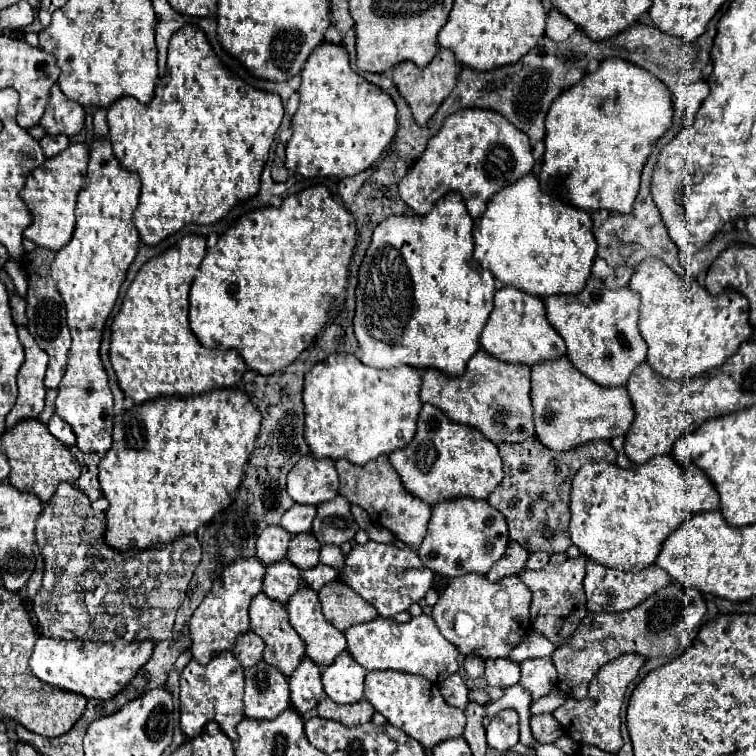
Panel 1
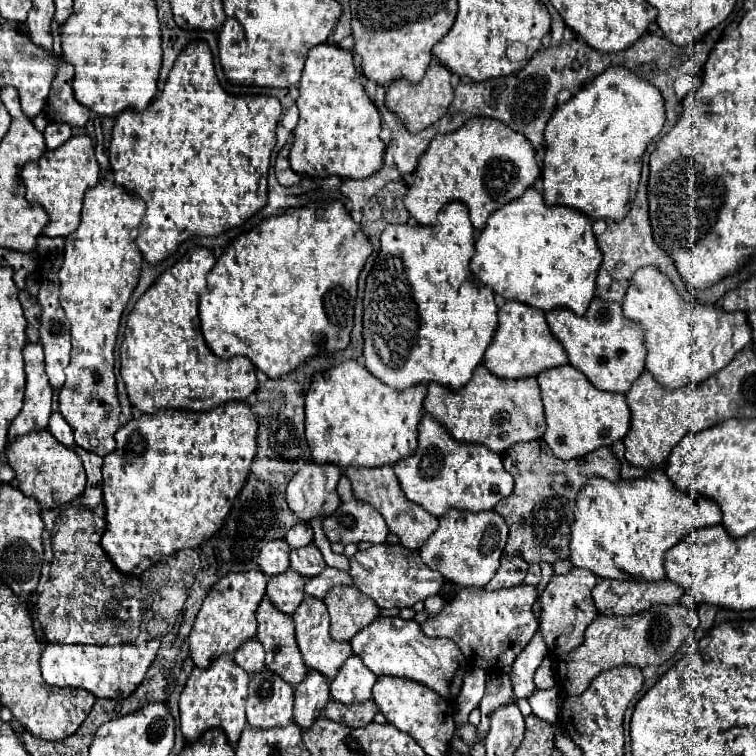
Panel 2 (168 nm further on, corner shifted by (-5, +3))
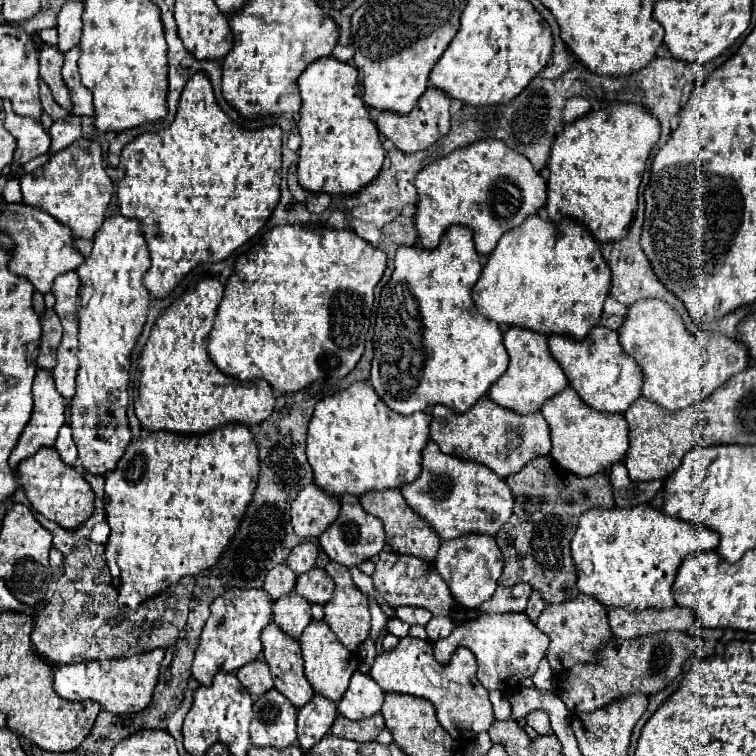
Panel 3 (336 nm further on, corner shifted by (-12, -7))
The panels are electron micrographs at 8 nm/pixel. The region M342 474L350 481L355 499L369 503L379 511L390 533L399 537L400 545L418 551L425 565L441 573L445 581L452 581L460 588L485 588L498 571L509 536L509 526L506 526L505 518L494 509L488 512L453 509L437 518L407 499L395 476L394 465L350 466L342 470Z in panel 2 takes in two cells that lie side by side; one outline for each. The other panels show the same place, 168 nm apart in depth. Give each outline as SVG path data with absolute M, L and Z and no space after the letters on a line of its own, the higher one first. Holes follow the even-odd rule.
M382 465L379 467L347 467L342 470L342 474L347 477L351 483L352 493L355 499L362 503L369 503L374 509L381 513L381 516L387 524L390 533L397 535L400 545L418 551L420 547L429 539L438 527L438 518L434 517L407 499L405 493L401 490L401 484L394 473L394 465Z
M453 509L438 518L438 527L429 539L418 549L421 559L431 569L441 573L445 581L452 581L460 588L485 588L495 572L500 567L500 559L509 536L509 526L505 524L505 518L498 515L494 509L488 512L468 512Z

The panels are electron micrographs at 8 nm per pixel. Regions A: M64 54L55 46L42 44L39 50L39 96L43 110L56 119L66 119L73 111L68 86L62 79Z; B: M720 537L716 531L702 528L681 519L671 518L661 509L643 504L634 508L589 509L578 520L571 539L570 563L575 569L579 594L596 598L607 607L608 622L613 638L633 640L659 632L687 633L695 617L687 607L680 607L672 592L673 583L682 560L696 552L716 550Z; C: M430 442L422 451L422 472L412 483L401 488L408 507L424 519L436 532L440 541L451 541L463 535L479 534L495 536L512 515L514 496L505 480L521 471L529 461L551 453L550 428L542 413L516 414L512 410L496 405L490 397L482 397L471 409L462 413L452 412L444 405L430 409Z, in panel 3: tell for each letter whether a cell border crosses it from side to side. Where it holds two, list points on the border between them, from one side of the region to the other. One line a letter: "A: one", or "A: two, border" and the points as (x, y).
A: two, border (40, 77), (49, 89), (53, 99), (69, 114)
B: two, border (676, 605), (663, 609), (650, 607), (642, 610), (628, 610), (613, 606), (608, 609)
C: two, border (430, 440), (444, 453), (479, 462), (493, 470), (504, 480)

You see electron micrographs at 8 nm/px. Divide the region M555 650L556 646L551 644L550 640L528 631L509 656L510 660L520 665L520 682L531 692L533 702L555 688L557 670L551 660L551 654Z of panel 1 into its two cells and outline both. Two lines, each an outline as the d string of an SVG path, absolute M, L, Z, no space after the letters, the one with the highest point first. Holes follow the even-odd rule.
M528 631L523 641L519 642L518 645L512 649L509 657L510 660L520 665L523 660L529 658L551 657L551 654L553 654L555 650L557 650L556 646L551 644L550 640L541 637L541 635L537 635L537 633L533 631Z
M551 657L529 658L520 663L521 683L531 692L533 702L536 702L550 690L555 688L557 670Z

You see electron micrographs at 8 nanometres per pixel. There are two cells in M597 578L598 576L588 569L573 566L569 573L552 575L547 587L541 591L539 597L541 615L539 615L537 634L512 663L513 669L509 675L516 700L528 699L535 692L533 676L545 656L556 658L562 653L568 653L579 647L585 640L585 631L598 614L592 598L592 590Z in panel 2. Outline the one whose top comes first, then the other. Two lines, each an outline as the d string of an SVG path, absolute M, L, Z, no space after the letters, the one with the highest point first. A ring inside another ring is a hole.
M573 566L569 573L552 575L547 587L541 591L539 603L539 629L546 643L549 655L558 657L568 653L581 645L585 640L585 631L591 625L598 611L592 598L592 590L596 585L598 576L588 569Z
M538 628L532 641L527 644L525 650L512 663L513 669L509 677L516 700L520 698L528 699L535 692L536 688L533 681L535 670L539 667L543 658L548 655L546 643L541 630Z

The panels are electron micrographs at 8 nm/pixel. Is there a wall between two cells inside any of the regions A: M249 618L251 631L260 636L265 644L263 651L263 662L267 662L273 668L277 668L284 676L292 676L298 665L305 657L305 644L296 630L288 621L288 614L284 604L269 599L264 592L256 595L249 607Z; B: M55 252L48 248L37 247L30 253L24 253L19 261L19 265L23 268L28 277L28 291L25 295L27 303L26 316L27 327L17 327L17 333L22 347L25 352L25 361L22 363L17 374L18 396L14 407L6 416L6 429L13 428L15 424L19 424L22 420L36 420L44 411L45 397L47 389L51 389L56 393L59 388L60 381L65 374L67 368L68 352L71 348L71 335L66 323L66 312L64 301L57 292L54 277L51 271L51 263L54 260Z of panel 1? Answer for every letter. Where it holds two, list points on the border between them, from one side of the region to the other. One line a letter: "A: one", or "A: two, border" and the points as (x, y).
A: one
B: two, border (27, 327), (28, 333), (48, 356), (43, 377), (43, 384), (46, 389)

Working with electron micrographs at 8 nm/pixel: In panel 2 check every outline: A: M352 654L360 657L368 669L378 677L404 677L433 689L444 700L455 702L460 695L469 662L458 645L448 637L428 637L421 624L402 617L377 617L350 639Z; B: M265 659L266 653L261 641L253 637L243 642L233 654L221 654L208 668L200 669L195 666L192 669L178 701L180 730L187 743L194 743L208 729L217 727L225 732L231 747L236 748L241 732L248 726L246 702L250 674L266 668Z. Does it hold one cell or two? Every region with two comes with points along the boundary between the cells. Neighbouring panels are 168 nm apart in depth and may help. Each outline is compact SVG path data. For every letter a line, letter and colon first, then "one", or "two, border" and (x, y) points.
A: one
B: two, border (231, 655), (231, 659), (249, 674)

